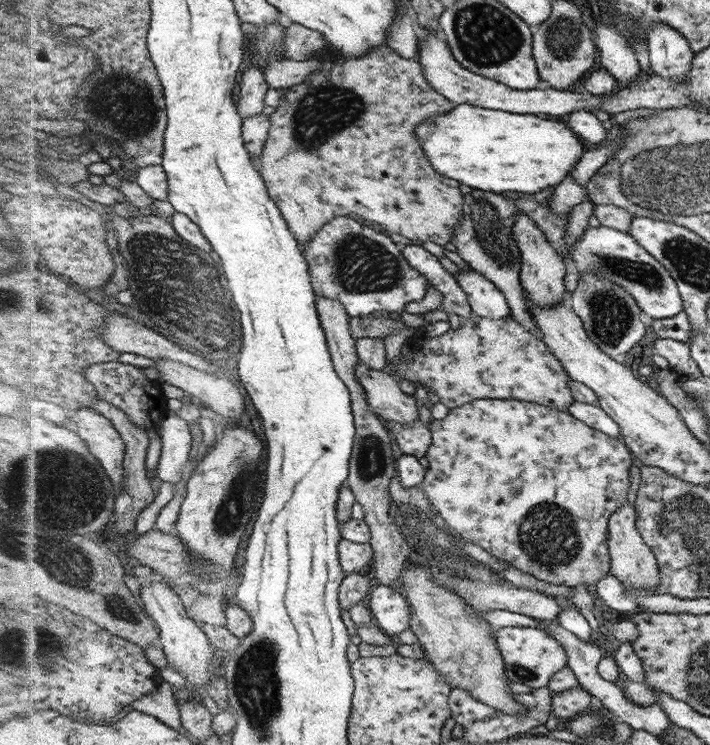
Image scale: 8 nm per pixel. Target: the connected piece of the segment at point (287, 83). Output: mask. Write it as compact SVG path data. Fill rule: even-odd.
M286 58L282 61L271 62L265 70L265 75L270 88L284 90L302 84L308 75L320 69L320 65L322 65L320 59L295 61Z

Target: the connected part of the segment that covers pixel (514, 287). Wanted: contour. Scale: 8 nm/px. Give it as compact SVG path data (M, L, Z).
M474 189L470 194L465 195L465 207L463 222L459 222L450 243L455 244L458 254L470 268L478 271L478 274L485 275L490 282L495 283L508 299L512 308L510 316L517 319L522 326L525 326L536 338L542 339L536 319L529 310L528 299L525 297L524 288L521 286L521 254L513 235L513 226L518 215L528 215L545 234L550 242L560 241L566 230L566 213L557 216L553 213L551 201L555 189L545 189L534 195L524 195L520 199L504 197L504 194L492 193Z

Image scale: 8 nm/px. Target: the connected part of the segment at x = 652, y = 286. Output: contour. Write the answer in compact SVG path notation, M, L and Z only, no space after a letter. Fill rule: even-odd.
M588 227L569 250L573 265L582 275L593 270L618 286L624 286L637 299L649 319L672 318L682 313L682 297L677 281L658 259L649 253L632 235L610 227Z

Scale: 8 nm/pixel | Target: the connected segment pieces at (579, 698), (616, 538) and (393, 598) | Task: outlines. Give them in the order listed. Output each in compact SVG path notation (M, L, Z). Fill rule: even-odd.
M580 688L555 693L551 701L551 712L554 720L575 717L596 704L593 696Z
M626 501L609 518L609 556L612 559L612 570L610 572L634 597L656 596L652 591L646 590L658 589L661 582L660 568L657 566L652 548L644 543L644 538L638 533L636 517L635 506Z
M378 586L366 599L370 606L371 618L376 620L376 628L388 636L395 637L410 628L410 606L396 586Z

